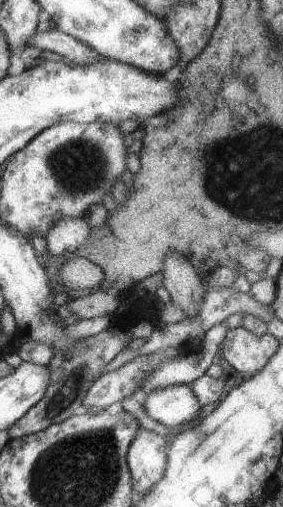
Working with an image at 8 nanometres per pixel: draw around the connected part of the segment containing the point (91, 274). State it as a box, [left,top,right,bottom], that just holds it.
[56,256,104,290]

